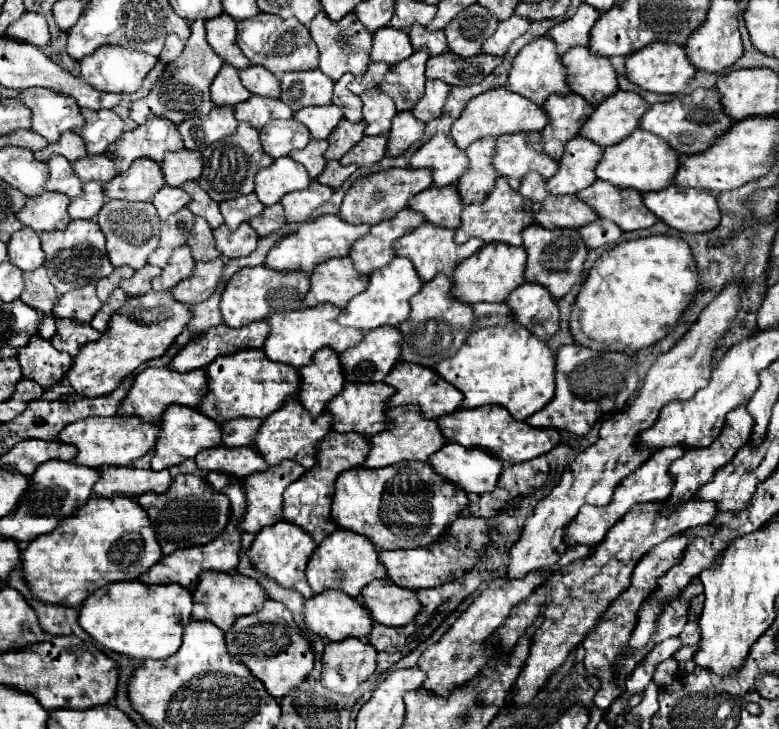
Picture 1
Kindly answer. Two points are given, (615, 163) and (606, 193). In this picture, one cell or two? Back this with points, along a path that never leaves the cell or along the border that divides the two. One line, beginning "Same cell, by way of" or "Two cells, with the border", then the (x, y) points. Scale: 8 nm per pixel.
Two cells, with the border (597, 179), (604, 180), (604, 182), (609, 183)

